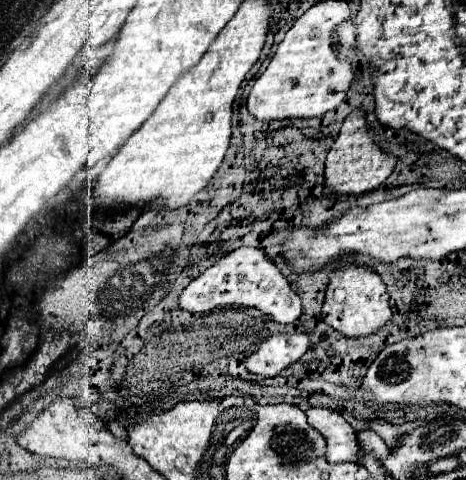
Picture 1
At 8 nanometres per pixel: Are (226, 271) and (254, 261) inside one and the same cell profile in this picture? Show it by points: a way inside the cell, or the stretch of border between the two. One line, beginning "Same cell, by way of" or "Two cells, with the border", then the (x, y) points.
Same cell, by way of (232, 261)

